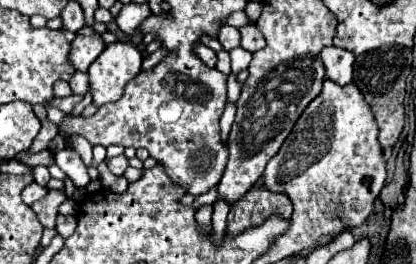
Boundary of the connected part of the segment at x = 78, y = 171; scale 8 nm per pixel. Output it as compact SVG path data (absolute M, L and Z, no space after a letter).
M61 149L55 153L55 163L59 165L61 171L65 171L73 183L77 187L87 187L89 185L89 175L87 175L87 167L81 161L79 153L73 149Z

